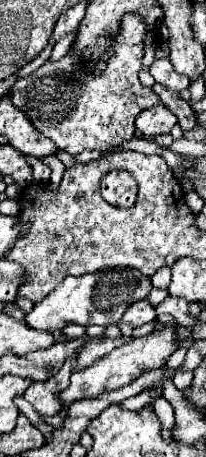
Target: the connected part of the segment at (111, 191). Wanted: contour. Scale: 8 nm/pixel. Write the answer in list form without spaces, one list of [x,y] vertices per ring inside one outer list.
[[[110,171],[102,179],[100,193],[110,205],[132,207],[136,203],[138,185],[136,185],[136,181],[134,181],[134,177],[130,173],[126,173],[126,171]]]

